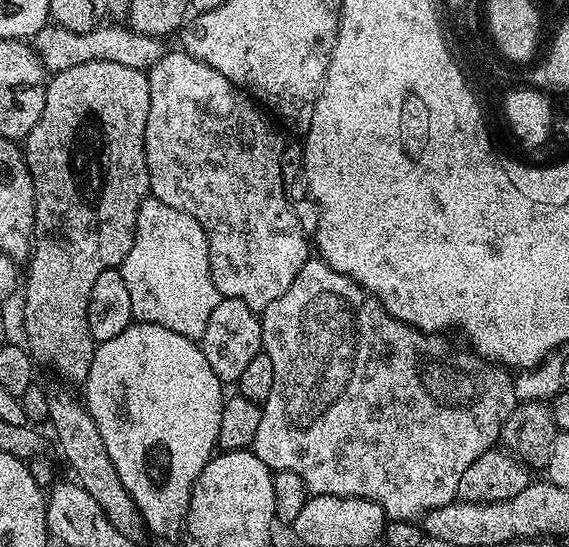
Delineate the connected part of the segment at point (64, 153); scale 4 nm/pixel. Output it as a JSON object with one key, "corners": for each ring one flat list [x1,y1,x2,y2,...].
{"corners":[[84,61,84,65,72,65,72,69,64,69,49,76,44,97,44,113,40,113,40,121,32,125,32,133,28,133,24,140,26,164,34,178,34,241,30,249,30,258,24,267,24,290,21,292,22,327,26,330,24,343,31,356,41,366,43,363,44,366,51,367,60,378,67,379,70,383,85,384,88,369,92,369,96,346,88,329,88,297,92,297,92,284,95,283,96,277,100,277,100,273,121,268,124,257,128,257,128,249,132,249,138,210,150,195,148,161,144,149,144,129,149,100,147,72,128,69,128,65,116,65,116,61]]}

